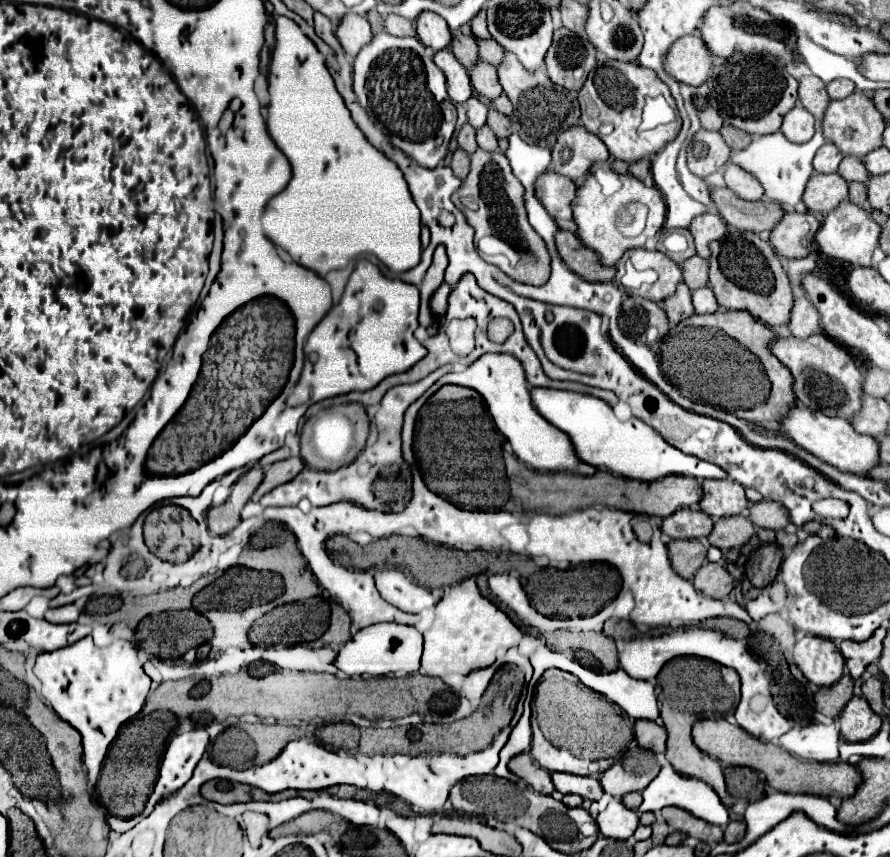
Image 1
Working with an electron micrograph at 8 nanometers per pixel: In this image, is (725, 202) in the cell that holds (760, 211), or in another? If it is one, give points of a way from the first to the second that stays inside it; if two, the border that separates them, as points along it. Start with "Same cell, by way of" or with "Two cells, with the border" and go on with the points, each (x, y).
Same cell, by way of (742, 208)

